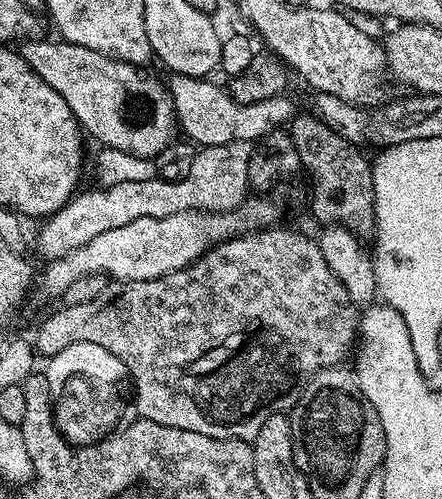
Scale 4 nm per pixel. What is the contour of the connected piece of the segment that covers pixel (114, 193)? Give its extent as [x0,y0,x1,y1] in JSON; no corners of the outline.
[37,142,255,261]

